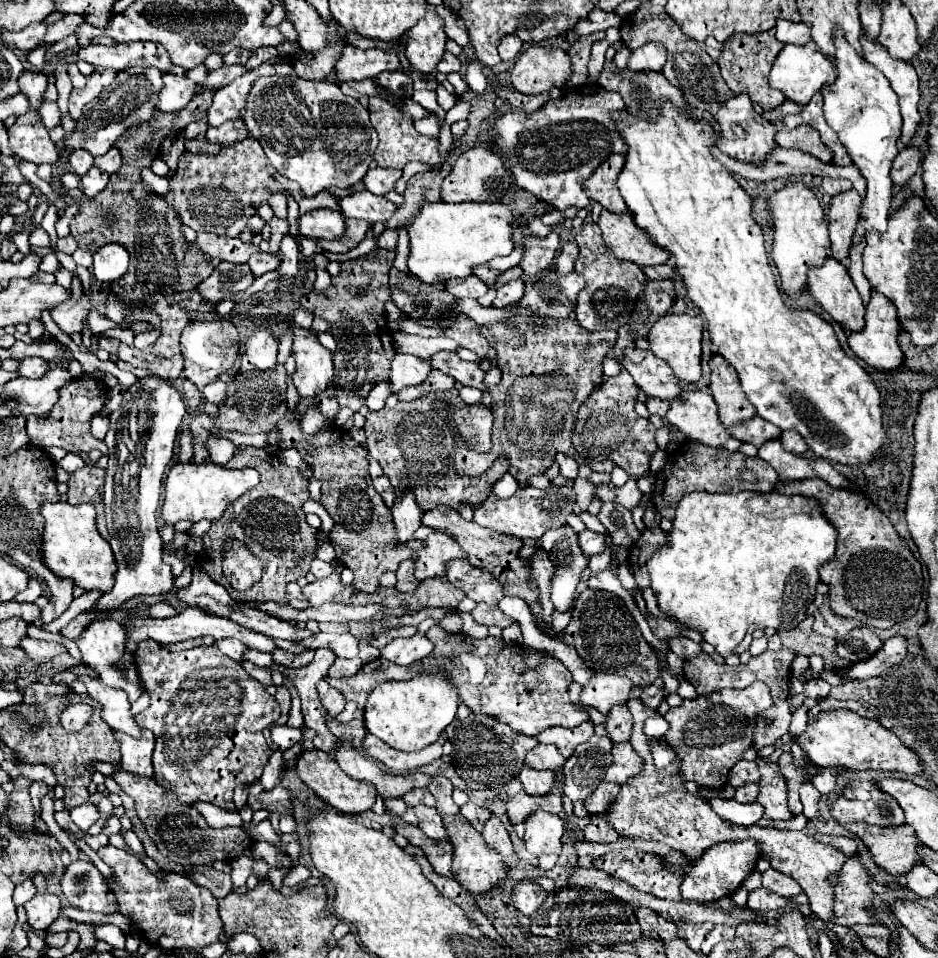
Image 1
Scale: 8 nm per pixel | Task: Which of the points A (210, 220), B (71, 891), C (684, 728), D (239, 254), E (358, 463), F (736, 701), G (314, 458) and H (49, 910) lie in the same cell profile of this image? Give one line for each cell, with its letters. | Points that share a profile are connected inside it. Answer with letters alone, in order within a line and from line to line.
A
B
C F
D
E G
H

